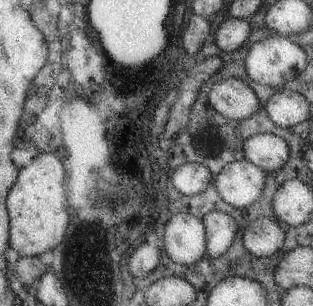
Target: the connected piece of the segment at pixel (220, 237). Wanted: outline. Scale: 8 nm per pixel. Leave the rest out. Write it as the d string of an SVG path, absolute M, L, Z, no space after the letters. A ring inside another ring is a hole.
M209 212L201 220L207 234L207 258L219 260L219 256L229 252L237 234L241 234L239 224L225 212Z

